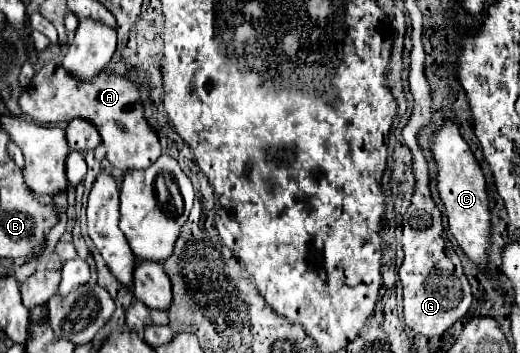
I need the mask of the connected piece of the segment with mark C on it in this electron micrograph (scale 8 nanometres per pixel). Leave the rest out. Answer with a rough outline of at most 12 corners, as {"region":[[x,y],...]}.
{"region":[[445,119],[431,135],[437,191],[465,255],[487,265],[483,171]]}

